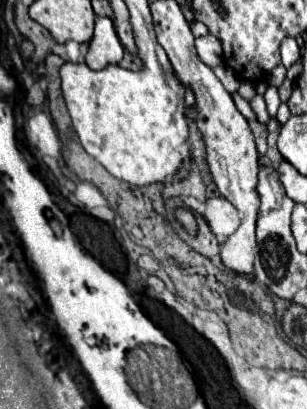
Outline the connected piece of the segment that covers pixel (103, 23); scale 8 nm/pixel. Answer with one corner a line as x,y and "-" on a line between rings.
96,18
96,30
86,54
88,68
102,70
108,64
120,62
122,56
124,56
124,46
116,34
114,22
110,18

